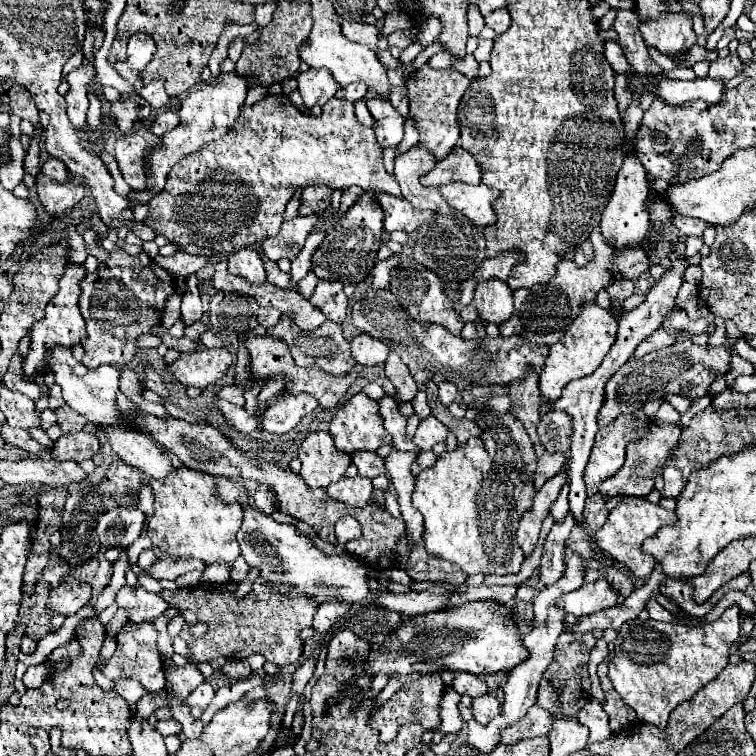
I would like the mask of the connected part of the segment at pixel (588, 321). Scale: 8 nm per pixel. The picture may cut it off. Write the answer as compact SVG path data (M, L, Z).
M582 304L580 314L570 324L566 334L558 340L558 344L550 346L550 354L544 366L544 372L540 374L540 392L548 400L558 400L560 390L576 378L590 376L604 360L604 356L610 352L614 340L616 340L616 328L618 320L612 316L608 308L600 308L598 304Z

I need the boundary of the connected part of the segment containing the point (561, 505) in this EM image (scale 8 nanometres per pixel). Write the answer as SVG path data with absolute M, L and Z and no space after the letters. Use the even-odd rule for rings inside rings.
M564 484L562 486L562 490L560 490L560 494L558 494L558 500L552 504L552 508L550 508L550 516L554 516L554 520L556 523L562 522L564 520L564 516L569 514L569 485Z

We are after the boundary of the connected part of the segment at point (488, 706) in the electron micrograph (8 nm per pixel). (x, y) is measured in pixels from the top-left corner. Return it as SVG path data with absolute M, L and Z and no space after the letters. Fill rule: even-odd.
M484 694L472 700L472 716L480 724L488 724L500 712L500 708L500 702L492 694Z

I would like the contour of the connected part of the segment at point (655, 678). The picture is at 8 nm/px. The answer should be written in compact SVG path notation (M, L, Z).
M730 606L716 622L704 626L680 626L658 620L634 618L622 624L614 640L614 658L608 662L608 678L624 702L642 722L666 728L670 712L690 700L704 684L716 678L728 664L730 646L740 636L740 608Z

